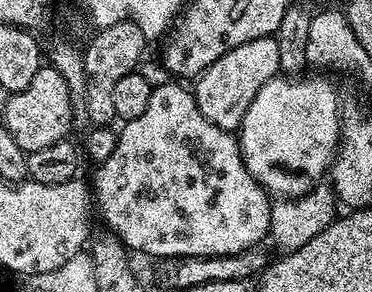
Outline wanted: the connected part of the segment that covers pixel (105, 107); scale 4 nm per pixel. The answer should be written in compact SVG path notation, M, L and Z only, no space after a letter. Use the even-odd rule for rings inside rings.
M118 21L99 28L98 32L85 46L83 57L85 59L85 98L86 113L95 125L111 126L116 120L113 92L117 82L124 75L132 73L139 65L138 61L146 47L145 28L134 21Z

